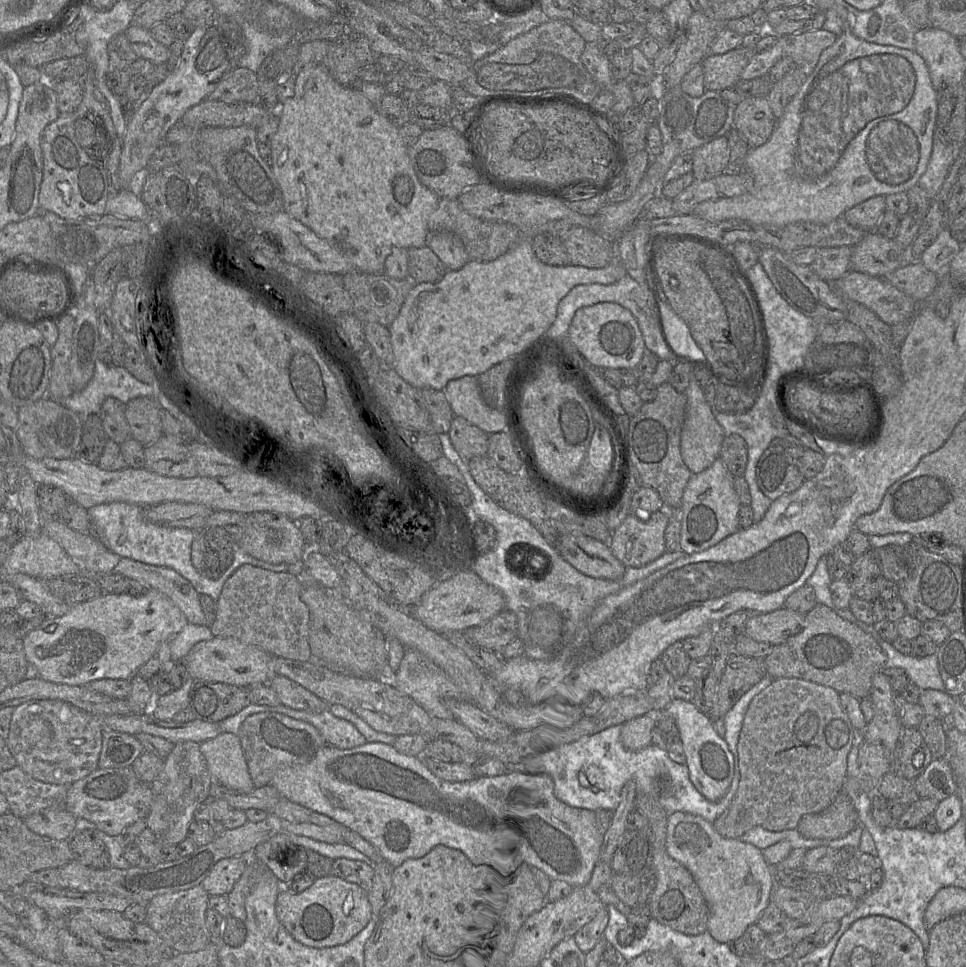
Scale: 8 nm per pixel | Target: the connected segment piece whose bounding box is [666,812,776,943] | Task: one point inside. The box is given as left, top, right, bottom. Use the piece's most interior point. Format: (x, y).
(736, 882)

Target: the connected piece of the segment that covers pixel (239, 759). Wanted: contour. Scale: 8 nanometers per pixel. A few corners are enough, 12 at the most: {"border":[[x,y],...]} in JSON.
{"border":[[220,733],[200,750],[215,783],[255,789],[238,735]]}

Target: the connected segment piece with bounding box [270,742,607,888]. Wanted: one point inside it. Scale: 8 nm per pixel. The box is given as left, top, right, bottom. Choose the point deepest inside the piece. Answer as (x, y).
(391, 799)

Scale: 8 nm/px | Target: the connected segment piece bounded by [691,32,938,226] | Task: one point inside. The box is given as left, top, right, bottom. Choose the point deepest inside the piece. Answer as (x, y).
(862, 123)

